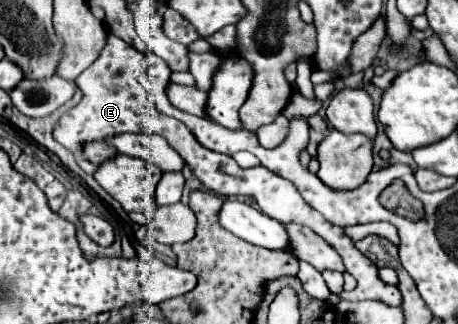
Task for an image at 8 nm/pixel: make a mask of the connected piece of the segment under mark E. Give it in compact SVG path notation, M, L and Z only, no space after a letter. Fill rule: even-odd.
M108 35L106 47L102 49L100 57L84 71L78 75L76 85L82 91L82 99L78 105L68 109L54 125L54 139L64 145L68 151L72 153L82 153L84 143L90 141L104 141L112 135L122 135L122 133L154 133L154 135L162 135L178 153L180 157L186 161L186 165L190 165L192 173L200 179L200 183L216 193L216 195L246 195L252 197L260 211L280 223L298 223L298 225L306 225L310 227L314 233L318 233L322 239L326 239L344 259L346 271L358 281L356 289L350 293L340 293L340 297L344 301L364 301L364 299L376 299L376 301L384 301L390 305L402 305L402 295L398 291L398 287L394 285L386 285L378 279L378 269L376 265L364 257L364 253L360 253L354 247L354 241L344 233L342 227L328 223L318 211L312 211L312 207L308 207L304 203L304 199L300 197L300 193L296 191L296 187L280 177L274 175L272 171L268 171L266 167L252 167L252 169L240 169L236 165L236 161L230 155L222 155L216 151L210 151L206 147L202 147L196 137L188 131L188 127L172 117L162 115L156 105L152 103L152 99L146 95L146 91L142 89L142 85L136 79L134 69L138 67L138 63L142 61L142 53L138 53L134 47L130 47L128 43L124 43L120 37L116 35Z

